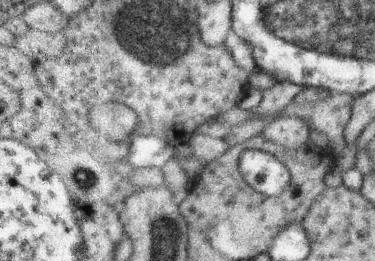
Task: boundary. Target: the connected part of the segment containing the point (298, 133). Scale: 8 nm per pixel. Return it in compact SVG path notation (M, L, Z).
M290 115L280 117L264 127L264 135L268 140L276 141L289 149L299 149L310 139L311 124L308 119L291 117Z

